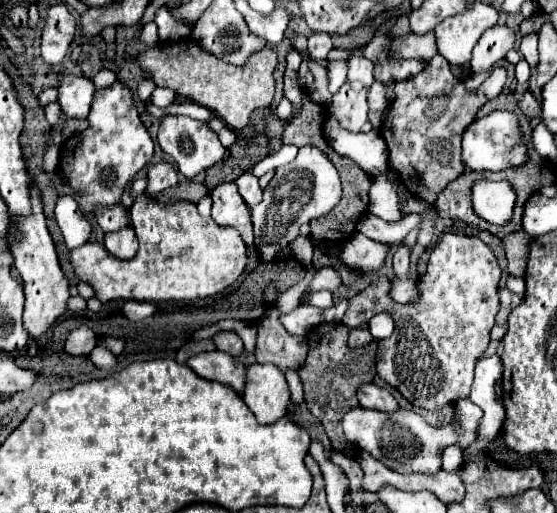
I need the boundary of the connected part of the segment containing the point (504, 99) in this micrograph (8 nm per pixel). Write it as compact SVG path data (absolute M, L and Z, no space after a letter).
M499 63L499 65L503 65L505 69L507 69L507 83L505 83L505 87L503 87L503 91L501 91L501 95L499 97L495 97L495 99L491 99L489 103L485 103L479 111L477 111L477 119L483 119L483 117L487 117L489 113L493 113L493 111L499 111L499 109L503 109L503 111L517 111L517 101L515 101L515 97L513 97L513 93L511 93L511 81L515 79L515 75L513 75L513 65L505 65L505 63Z

